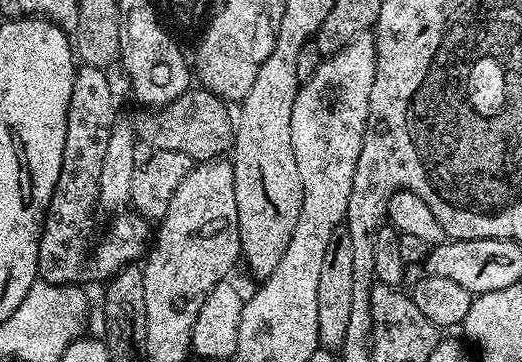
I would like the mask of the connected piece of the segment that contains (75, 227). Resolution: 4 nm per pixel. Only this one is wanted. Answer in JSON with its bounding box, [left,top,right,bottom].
[38,65,153,286]

